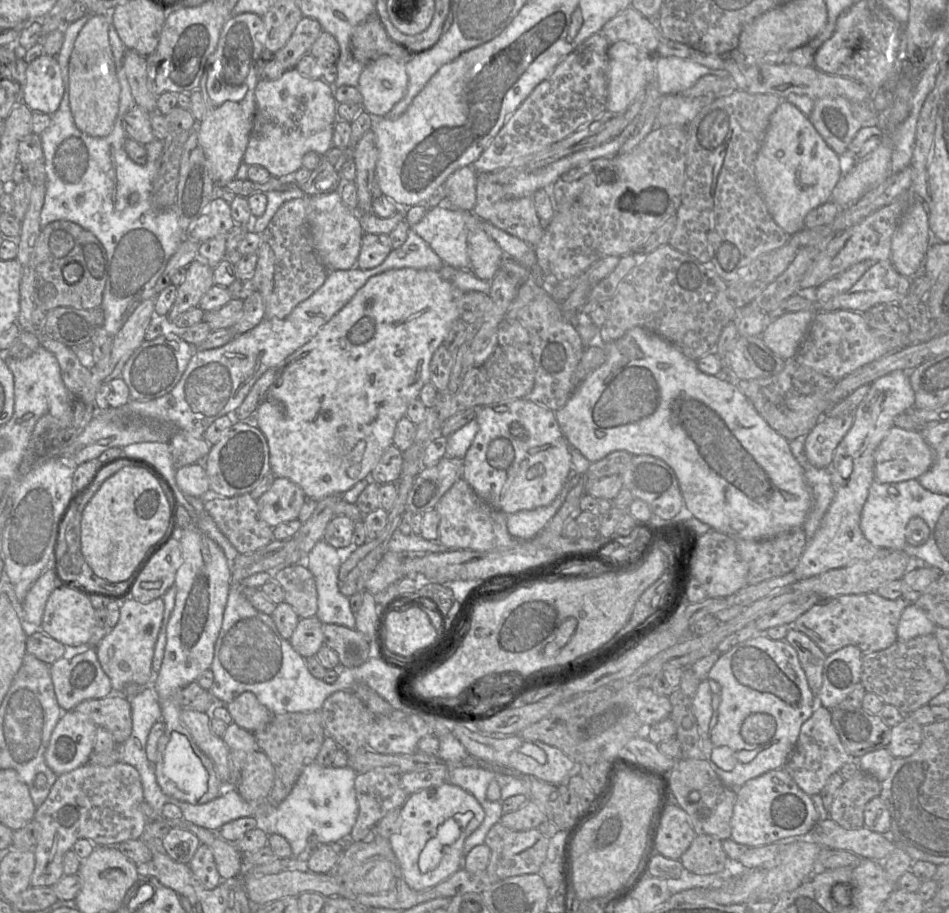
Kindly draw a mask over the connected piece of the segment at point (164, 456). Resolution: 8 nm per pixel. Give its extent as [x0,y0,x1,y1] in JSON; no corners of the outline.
[120,442,178,488]

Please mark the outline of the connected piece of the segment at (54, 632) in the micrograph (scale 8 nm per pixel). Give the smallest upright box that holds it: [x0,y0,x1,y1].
[40,586,95,648]

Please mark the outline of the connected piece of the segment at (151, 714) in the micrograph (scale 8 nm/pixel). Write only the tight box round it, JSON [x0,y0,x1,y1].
[130,681,162,749]

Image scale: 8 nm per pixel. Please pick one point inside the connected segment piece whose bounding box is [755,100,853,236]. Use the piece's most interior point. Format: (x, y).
(796, 171)

